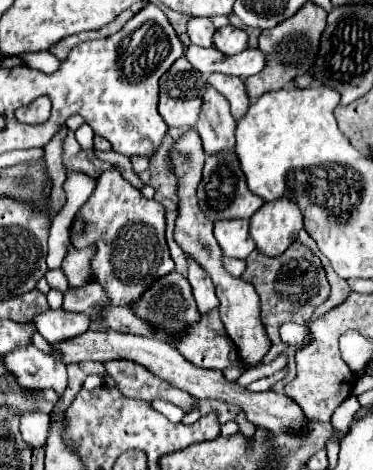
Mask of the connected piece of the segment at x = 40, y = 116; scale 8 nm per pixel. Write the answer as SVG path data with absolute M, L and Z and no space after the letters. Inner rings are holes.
M44 95L44 101L36 101L36 105L32 105L32 107L28 107L28 109L22 109L24 113L26 113L26 117L32 117L32 119L28 119L28 121L34 121L34 123L44 123L46 119L48 119L48 115L50 115L50 99Z

